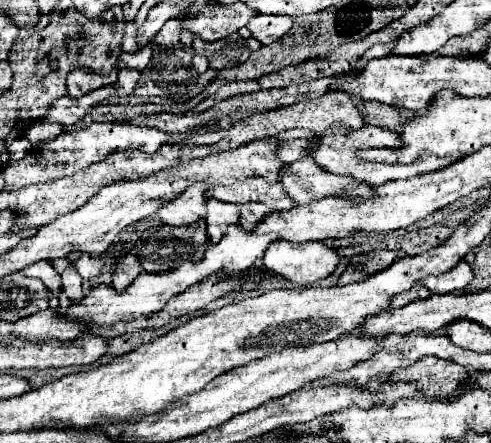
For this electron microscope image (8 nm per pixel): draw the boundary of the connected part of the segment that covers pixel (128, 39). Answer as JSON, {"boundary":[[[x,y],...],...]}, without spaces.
{"boundary":[[[128,22],[128,24],[126,24],[124,40],[122,40],[120,48],[122,48],[122,52],[130,52],[130,54],[134,54],[134,52],[138,50],[138,44],[136,44],[136,26],[134,26],[134,22]]]}

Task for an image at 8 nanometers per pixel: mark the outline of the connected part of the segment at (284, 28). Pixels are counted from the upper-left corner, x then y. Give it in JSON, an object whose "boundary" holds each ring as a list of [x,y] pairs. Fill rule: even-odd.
{"boundary":[[[254,16],[248,24],[248,30],[252,32],[252,36],[260,42],[260,44],[272,44],[278,38],[282,38],[290,28],[292,28],[294,20],[290,16]]]}

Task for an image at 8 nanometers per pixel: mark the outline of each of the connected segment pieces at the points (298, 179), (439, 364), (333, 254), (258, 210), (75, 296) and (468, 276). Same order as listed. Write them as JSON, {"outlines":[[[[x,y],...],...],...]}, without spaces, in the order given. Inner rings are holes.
{"outlines":[[[[310,156],[286,166],[280,182],[286,194],[296,204],[310,204],[326,196],[342,196],[342,194],[348,198],[362,198],[362,200],[374,198],[374,190],[370,184],[358,182],[348,176],[336,176],[320,168]]],[[[434,356],[422,358],[408,368],[396,370],[390,376],[390,382],[414,382],[416,390],[420,390],[426,396],[440,398],[440,400],[452,400],[462,394],[464,382],[468,378],[468,372],[464,366],[452,364],[448,360],[440,360]]],[[[278,240],[268,246],[268,252],[264,254],[264,268],[268,268],[270,274],[288,278],[300,286],[310,286],[330,276],[340,260],[340,254],[324,242],[288,244],[286,240]]],[[[260,202],[244,204],[244,206],[242,206],[240,226],[242,226],[246,232],[254,232],[256,226],[268,218],[268,214],[270,214],[270,210],[268,210],[266,204],[260,204]]],[[[68,268],[62,274],[62,282],[64,282],[64,292],[72,302],[80,302],[84,298],[84,288],[82,288],[82,278],[76,274],[76,268]]],[[[460,260],[456,268],[440,274],[440,278],[426,280],[426,286],[434,294],[454,294],[454,292],[462,292],[472,282],[472,278],[474,278],[472,268],[464,260]]]]}

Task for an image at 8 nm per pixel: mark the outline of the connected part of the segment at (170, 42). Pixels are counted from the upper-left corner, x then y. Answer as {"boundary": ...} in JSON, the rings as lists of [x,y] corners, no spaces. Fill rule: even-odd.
{"boundary":[[[176,18],[168,20],[154,36],[154,42],[158,46],[178,46],[180,42],[180,22]]]}

